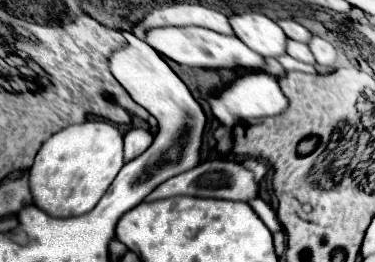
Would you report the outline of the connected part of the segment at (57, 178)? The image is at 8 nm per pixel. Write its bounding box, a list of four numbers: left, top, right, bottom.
[29,121,123,217]

